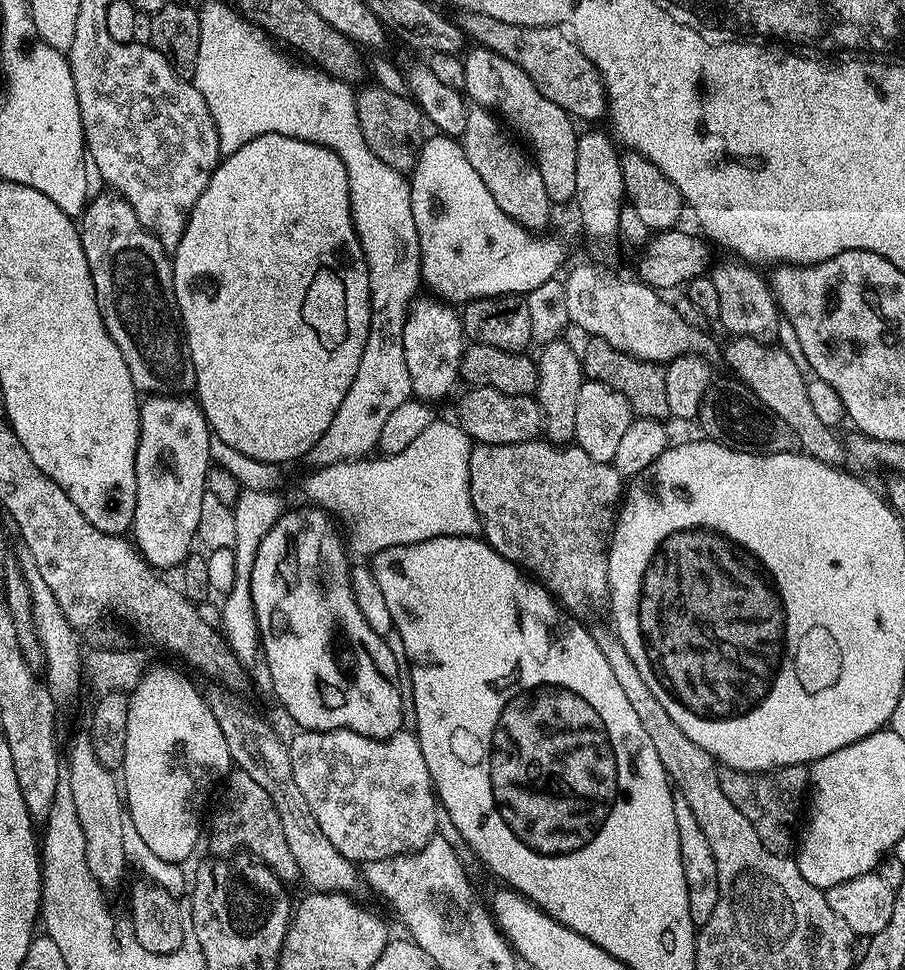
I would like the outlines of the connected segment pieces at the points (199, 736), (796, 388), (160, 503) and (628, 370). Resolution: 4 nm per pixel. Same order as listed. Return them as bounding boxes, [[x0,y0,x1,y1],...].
[[120,668,234,865],[724,337,847,466],[131,396,212,569],[582,336,670,422]]

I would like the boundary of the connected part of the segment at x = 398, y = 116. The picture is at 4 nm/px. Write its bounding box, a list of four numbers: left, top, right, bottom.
[356,84,426,173]

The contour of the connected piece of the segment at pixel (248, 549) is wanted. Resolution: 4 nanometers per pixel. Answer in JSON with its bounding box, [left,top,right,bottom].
[222,489,286,670]

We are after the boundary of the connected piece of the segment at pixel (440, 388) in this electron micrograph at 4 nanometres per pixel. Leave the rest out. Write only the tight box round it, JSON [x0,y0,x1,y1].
[403,296,466,402]

